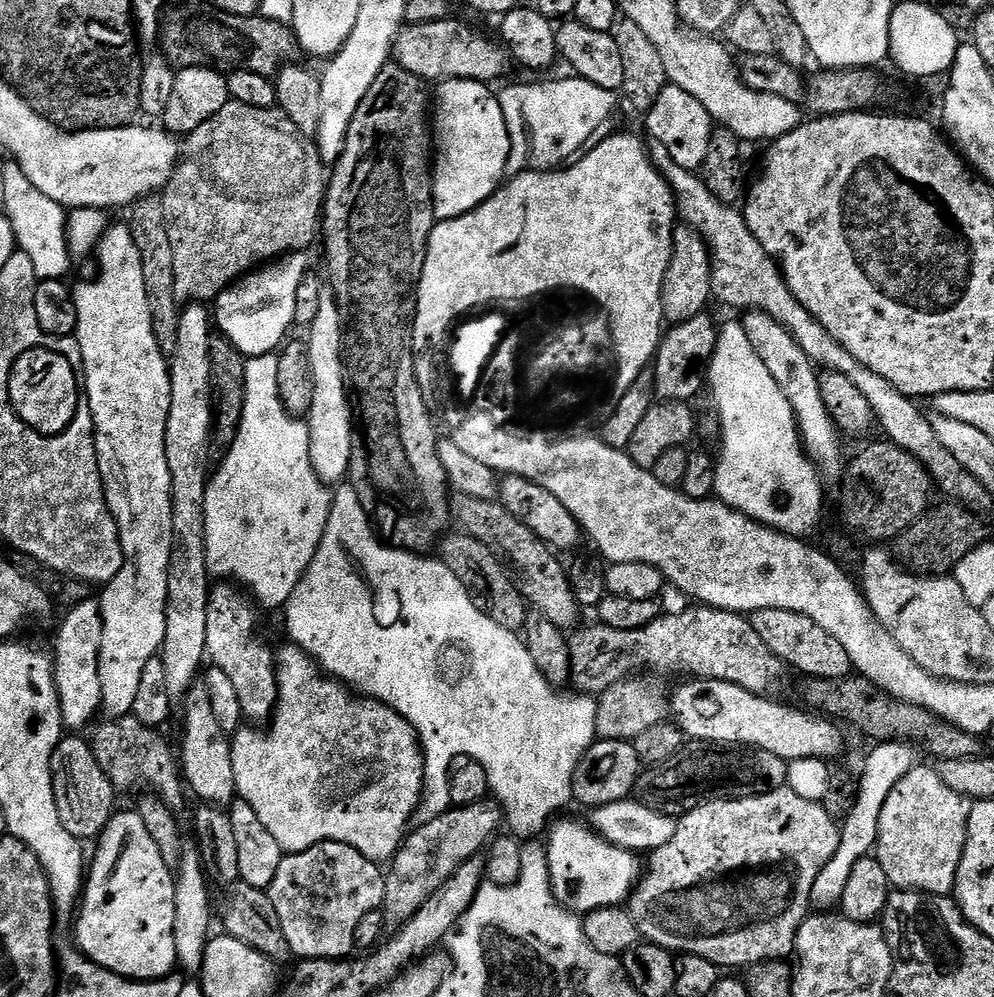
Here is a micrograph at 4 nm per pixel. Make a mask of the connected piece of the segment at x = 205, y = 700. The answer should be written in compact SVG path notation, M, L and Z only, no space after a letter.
M197 682L184 695L184 733L178 744L178 763L189 793L200 799L201 805L213 804L215 808L227 809L237 799L236 783L234 782L234 758L229 733L218 726L211 706L207 683Z

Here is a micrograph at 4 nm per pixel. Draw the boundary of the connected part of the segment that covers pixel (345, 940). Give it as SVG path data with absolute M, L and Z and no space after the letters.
M327 840L321 844L310 846L301 852L293 852L285 855L284 861L278 866L278 874L274 874L274 882L266 890L270 899L274 902L274 910L278 913L278 919L282 921L282 934L286 934L286 942L290 942L290 950L293 957L300 960L342 960L353 955L355 944L355 931L358 922L370 914L371 911L379 909L384 902L384 877L385 873L380 872L381 865L375 860L366 858L358 850L354 850L354 846L346 846L342 842L334 842Z

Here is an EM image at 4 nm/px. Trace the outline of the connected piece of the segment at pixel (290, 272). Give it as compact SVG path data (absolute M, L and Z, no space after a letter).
M307 251L289 252L251 272L241 276L235 284L229 286L225 292L220 293L214 301L214 324L219 335L225 336L244 357L266 355L275 353L285 343L289 335L288 327L294 324L294 297L298 291L302 278L309 275Z

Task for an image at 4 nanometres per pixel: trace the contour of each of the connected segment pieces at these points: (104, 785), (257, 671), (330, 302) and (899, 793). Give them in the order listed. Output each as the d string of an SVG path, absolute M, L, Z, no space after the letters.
M80 734L65 735L54 750L52 785L54 802L58 806L58 818L62 818L62 826L66 826L66 830L70 830L76 840L89 842L88 840L95 841L99 837L117 811L118 793L110 778L106 778L102 766L98 766L98 758L91 743L82 737Z
M235 583L217 584L220 585L217 588L215 585L208 593L206 656L211 667L222 670L231 679L245 721L260 726L271 721L272 713L276 711L276 658L273 649L268 649L256 633L260 620L256 617L257 605L253 597Z
M324 290L322 294L322 307L310 325L309 336L306 336L308 353L310 354L310 370L314 370L314 406L310 406L306 417L309 428L310 462L320 480L328 486L336 486L347 477L348 463L352 457L352 433L354 421L352 419L352 406L348 395L348 386L344 375L344 359L340 351L344 349L344 321L340 318L340 308L336 305L336 298L331 291Z
M917 766L890 790L882 818L878 818L878 838L874 855L886 870L889 885L896 890L928 892L931 896L952 896L956 871L968 841L968 819L972 804L942 782L935 767Z

